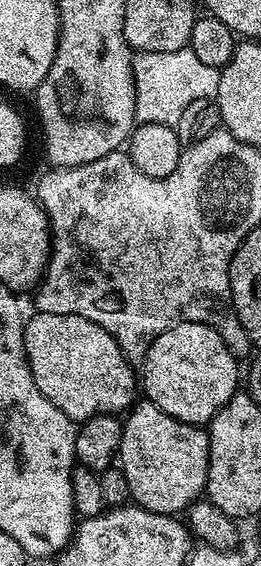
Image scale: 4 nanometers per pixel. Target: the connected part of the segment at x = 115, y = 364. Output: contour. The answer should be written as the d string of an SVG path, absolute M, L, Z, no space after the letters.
M50 313L32 314L33 318L24 322L25 358L29 364L31 375L43 391L43 395L63 415L67 415L75 423L86 421L89 417L97 417L100 413L121 415L134 404L133 373L127 364L119 343L99 323L91 323L91 319L83 319L79 315L51 315Z

